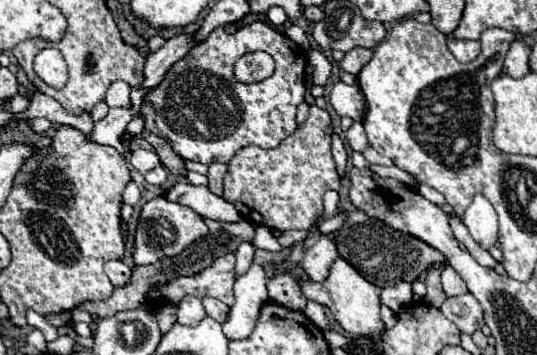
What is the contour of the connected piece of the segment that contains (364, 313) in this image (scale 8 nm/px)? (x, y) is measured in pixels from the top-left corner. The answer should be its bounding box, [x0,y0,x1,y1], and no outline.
[298,256,384,338]

